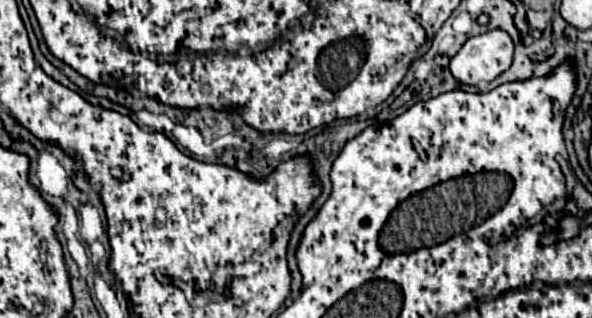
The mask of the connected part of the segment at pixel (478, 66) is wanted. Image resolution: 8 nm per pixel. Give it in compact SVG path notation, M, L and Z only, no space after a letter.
M489 31L467 39L461 51L451 59L451 73L463 85L489 83L511 67L513 41L501 31Z

